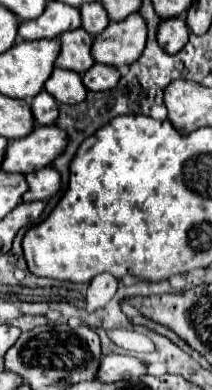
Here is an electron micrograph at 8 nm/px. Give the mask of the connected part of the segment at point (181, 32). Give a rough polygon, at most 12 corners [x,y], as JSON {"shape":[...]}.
{"shape":[[178,18],[158,24],[158,44],[176,54],[188,42],[188,26]]}

